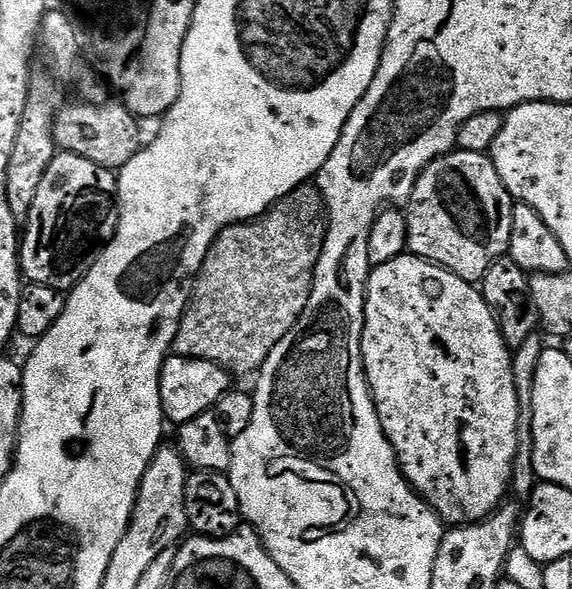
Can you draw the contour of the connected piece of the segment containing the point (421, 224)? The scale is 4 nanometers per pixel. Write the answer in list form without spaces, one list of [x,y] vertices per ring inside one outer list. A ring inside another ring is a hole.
[[[453,151],[434,159],[424,168],[416,181],[412,198],[406,203],[408,218],[407,252],[414,257],[433,261],[436,265],[448,269],[463,281],[483,282],[486,271],[500,257],[508,252],[512,234],[513,200],[506,191],[498,171],[488,153],[474,151]]]

